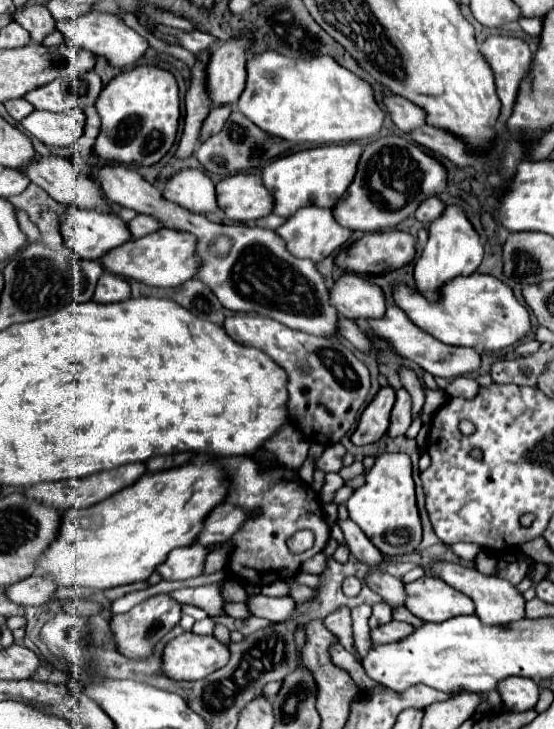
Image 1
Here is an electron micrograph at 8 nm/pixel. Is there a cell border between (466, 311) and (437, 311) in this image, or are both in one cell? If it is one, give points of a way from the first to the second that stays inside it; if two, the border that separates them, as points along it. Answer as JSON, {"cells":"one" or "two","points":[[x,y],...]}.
{"cells":"one","points":[[448,318],[437,312]]}

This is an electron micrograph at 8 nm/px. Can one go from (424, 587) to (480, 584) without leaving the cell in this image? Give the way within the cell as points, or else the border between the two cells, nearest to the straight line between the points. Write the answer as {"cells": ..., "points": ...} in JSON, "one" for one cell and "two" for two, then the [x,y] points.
{"cells":"two","points":[[427,574],[430,577],[441,579],[444,583],[451,585],[454,589],[470,597],[476,608],[474,614]]}

